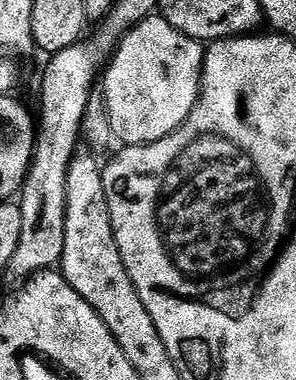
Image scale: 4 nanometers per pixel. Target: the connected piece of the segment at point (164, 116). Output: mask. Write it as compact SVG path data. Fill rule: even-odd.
M151 16L145 18L143 22L137 22L130 30L119 38L117 46L114 47L108 61L104 66L104 73L100 78L100 90L102 86L102 98L104 109L107 112L107 118L111 124L111 132L115 139L122 141L126 146L147 146L156 140L160 140L165 134L171 134L177 126L181 126L182 121L188 116L188 112L192 112L192 108L198 99L198 87L200 85L200 43L197 38L189 38L184 32L180 32L172 24L168 24L168 20L161 16Z

